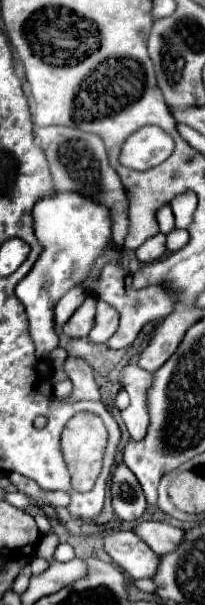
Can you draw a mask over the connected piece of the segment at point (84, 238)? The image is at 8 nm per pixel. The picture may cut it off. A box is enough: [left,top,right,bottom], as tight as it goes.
[16,191,112,359]

